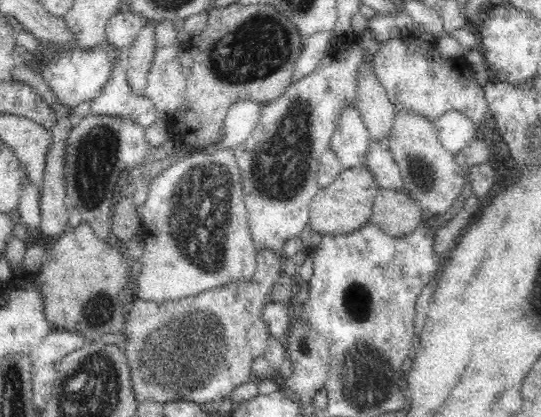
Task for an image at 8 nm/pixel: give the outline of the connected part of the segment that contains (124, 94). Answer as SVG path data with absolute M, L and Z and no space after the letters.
M114 60L110 81L102 93L93 98L90 111L92 115L120 117L140 124L145 130L158 119L156 107L152 100L145 96L131 94L127 69L121 66L121 60Z

